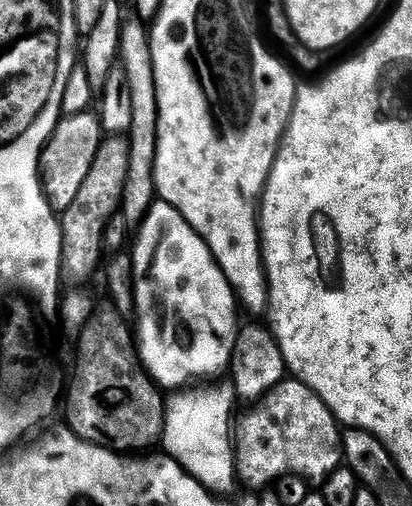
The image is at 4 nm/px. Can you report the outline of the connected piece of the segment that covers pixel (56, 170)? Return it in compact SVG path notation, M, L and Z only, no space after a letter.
M96 113L65 116L57 123L55 132L49 137L49 143L41 150L39 171L41 191L54 212L64 212L71 208L75 195L79 193L79 187L83 180L87 180L87 172L91 172L91 164L95 164L95 156L102 141L101 120Z

